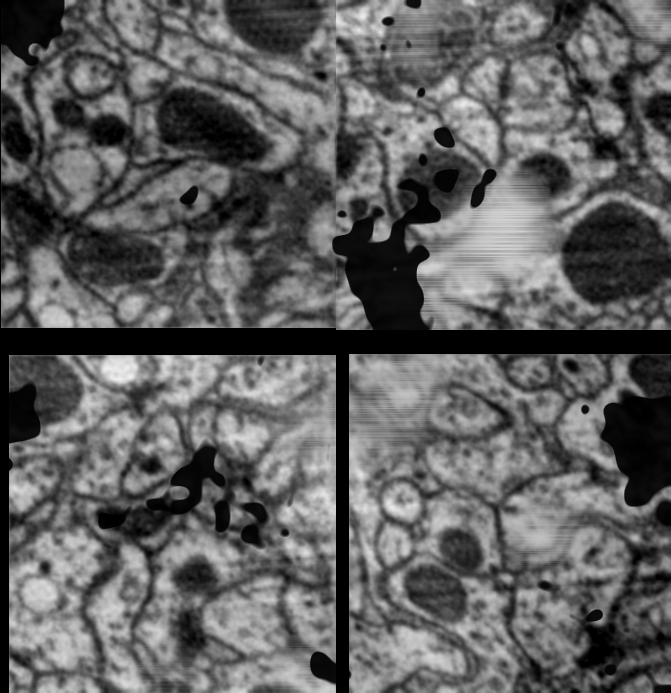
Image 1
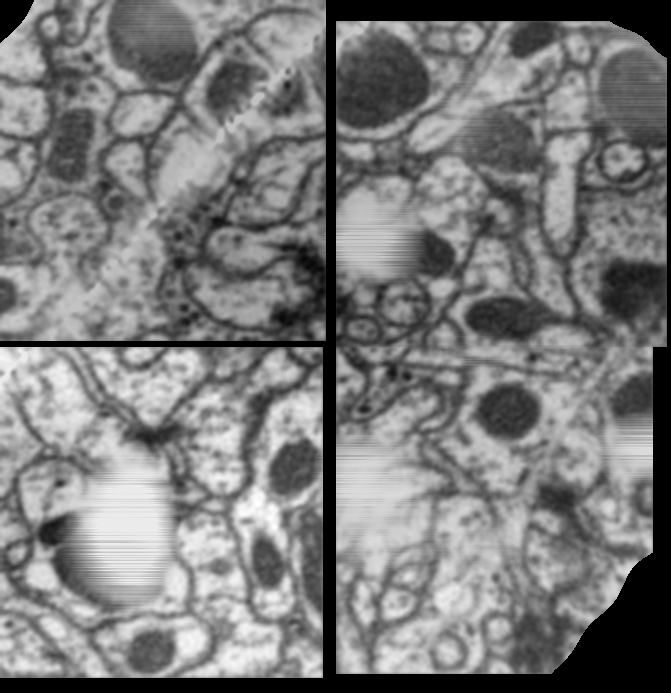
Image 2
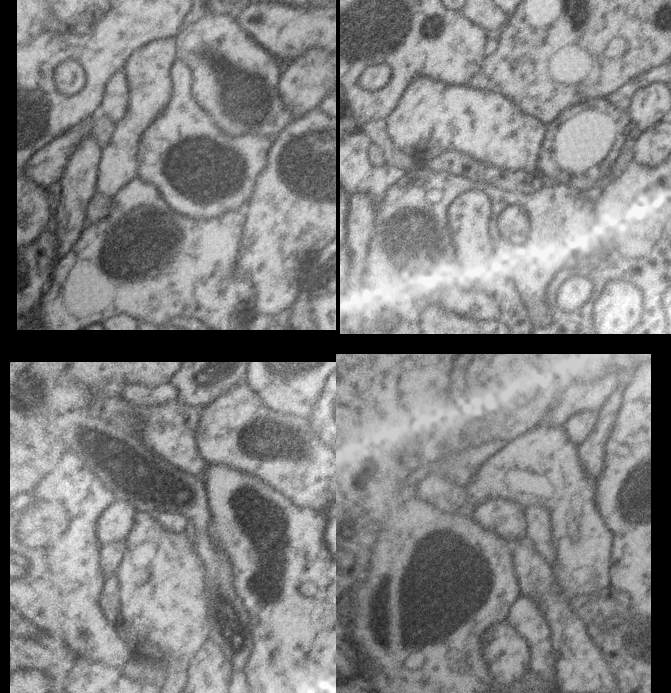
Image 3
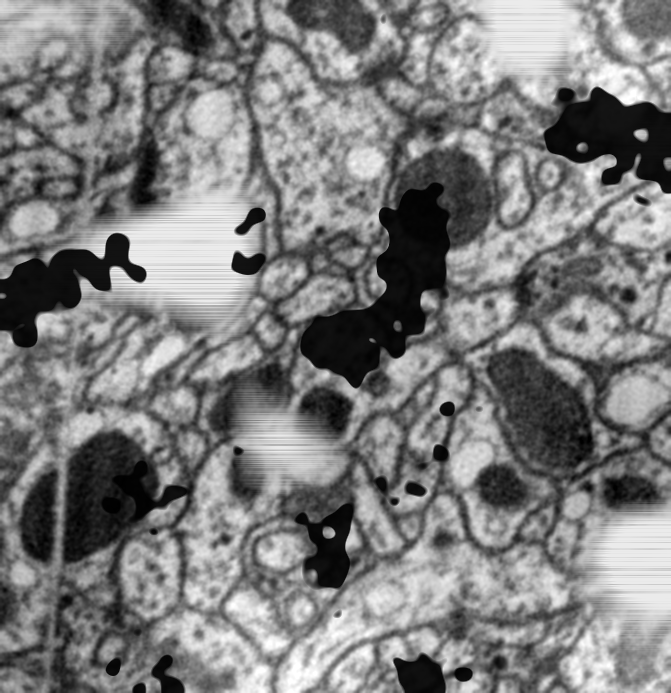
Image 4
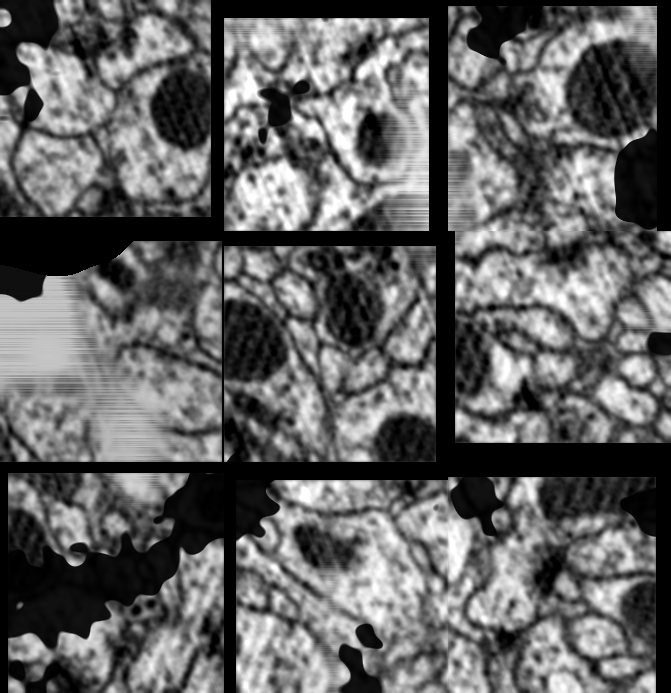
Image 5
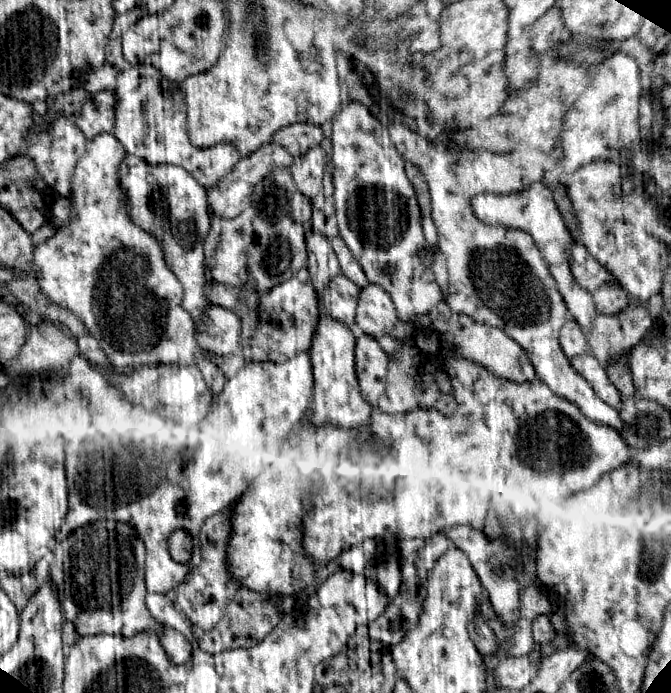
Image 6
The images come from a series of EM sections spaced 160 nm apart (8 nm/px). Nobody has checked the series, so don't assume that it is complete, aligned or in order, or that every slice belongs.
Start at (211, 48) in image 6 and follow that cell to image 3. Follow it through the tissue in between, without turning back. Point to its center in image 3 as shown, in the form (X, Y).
(509, 654)

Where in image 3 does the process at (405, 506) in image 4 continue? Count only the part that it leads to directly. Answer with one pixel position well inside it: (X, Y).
(148, 71)

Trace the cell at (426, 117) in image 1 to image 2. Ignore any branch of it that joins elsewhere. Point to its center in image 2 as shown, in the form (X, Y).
(151, 34)

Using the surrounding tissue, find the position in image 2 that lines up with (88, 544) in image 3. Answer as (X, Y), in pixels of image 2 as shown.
(415, 603)

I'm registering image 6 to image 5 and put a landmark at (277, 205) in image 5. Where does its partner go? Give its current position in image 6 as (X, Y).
(222, 547)

